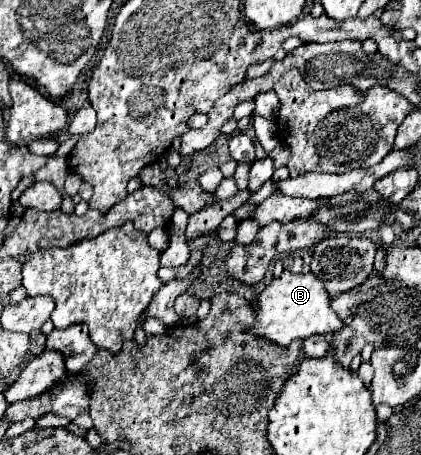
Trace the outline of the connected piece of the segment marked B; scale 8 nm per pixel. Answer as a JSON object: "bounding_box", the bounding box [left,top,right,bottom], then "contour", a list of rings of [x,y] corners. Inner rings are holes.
{"bounding_box":[248,270,342,346],"contour":[[[284,270],[280,278],[274,278],[258,294],[254,308],[256,322],[248,326],[248,334],[256,334],[280,346],[288,346],[292,340],[304,340],[312,334],[332,334],[342,328],[342,320],[330,308],[328,292],[312,272],[292,274]]]}

